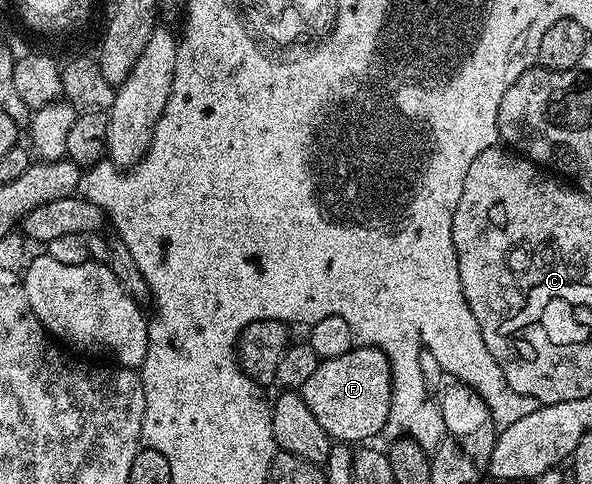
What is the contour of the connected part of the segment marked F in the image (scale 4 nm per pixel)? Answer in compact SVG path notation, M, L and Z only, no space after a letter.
M353 346L342 357L321 359L318 369L298 388L315 420L325 429L332 441L360 445L372 441L383 432L390 417L392 404L392 366L376 347Z

